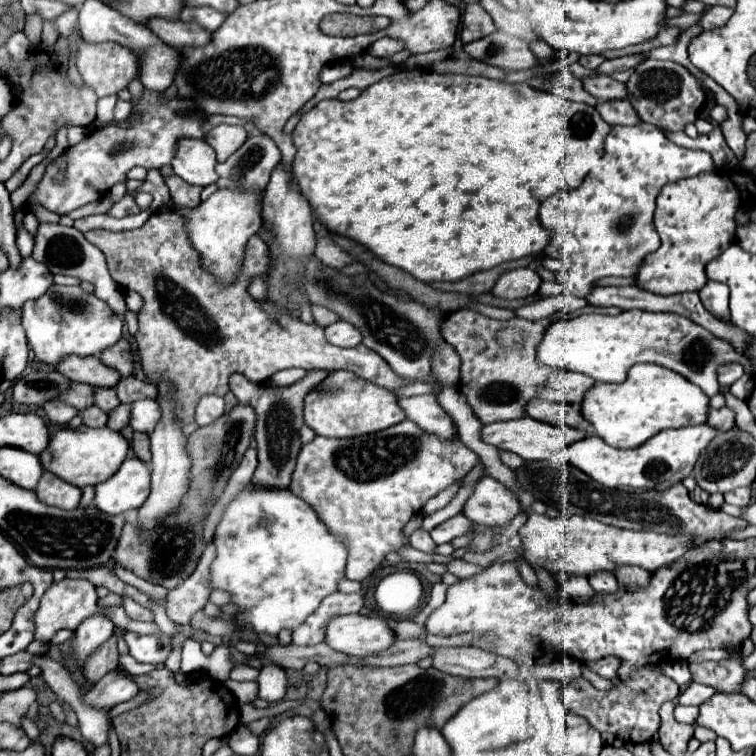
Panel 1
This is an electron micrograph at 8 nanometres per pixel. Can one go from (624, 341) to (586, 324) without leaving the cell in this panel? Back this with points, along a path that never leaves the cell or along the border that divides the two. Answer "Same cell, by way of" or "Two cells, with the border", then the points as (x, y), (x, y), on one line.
Same cell, by way of (607, 345)

